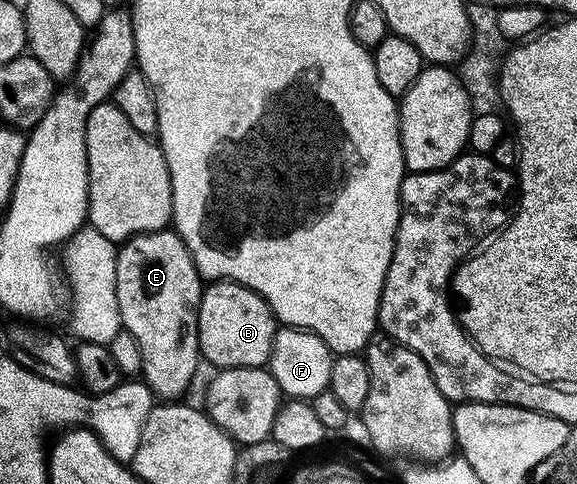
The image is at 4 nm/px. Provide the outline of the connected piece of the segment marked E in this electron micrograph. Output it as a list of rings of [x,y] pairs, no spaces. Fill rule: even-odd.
[[[166,231],[163,233],[148,233],[142,237],[135,237],[132,241],[124,242],[120,246],[117,255],[117,294],[119,295],[119,311],[121,312],[121,323],[124,332],[135,335],[139,343],[139,351],[143,351],[143,380],[158,398],[166,402],[173,403],[181,397],[193,385],[193,380],[197,377],[197,368],[203,365],[201,355],[201,344],[199,343],[199,311],[201,310],[201,300],[205,294],[206,286],[203,284],[203,278],[187,243],[181,238],[181,234],[176,231]]]

